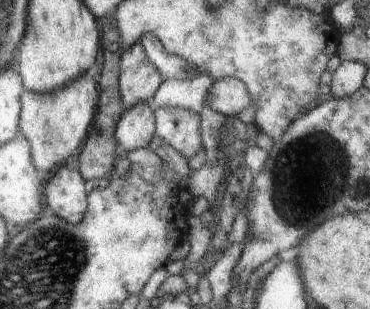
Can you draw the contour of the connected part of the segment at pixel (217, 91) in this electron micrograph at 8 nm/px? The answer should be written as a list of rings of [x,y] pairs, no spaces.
[[[221,78],[213,81],[205,104],[225,117],[233,117],[251,106],[251,103],[246,85],[240,79]]]

